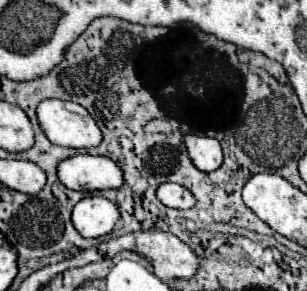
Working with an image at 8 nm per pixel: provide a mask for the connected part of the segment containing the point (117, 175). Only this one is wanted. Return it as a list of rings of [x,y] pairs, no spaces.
[[[76,154],[68,160],[62,160],[58,166],[60,182],[70,190],[108,190],[120,188],[124,184],[124,172],[112,158]]]

